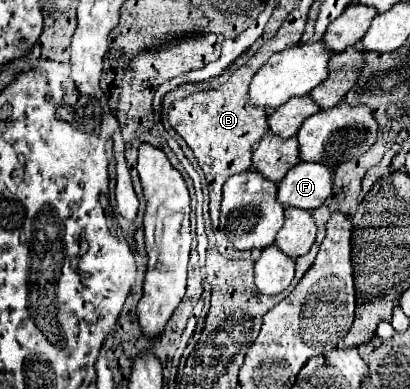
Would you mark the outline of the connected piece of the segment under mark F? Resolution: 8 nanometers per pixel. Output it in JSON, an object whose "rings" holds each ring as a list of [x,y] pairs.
{"rings":[[[300,162],[278,182],[278,202],[302,210],[314,210],[332,194],[332,172],[324,164]]]}

